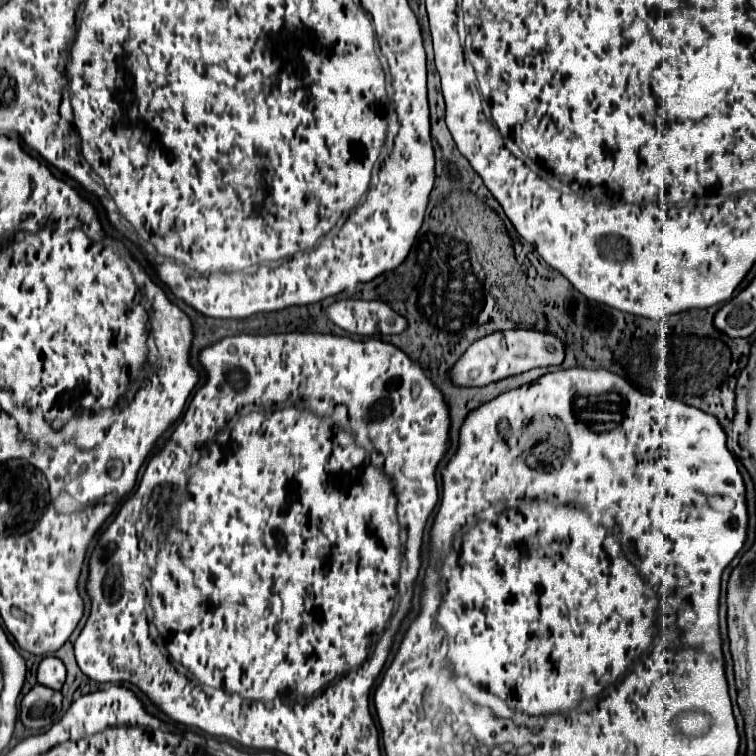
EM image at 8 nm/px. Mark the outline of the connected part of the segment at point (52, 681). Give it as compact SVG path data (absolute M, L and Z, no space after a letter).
M54 656L42 658L42 662L38 664L36 682L46 686L46 688L60 690L64 680L66 680L66 668L64 668L64 664L58 658L54 658Z

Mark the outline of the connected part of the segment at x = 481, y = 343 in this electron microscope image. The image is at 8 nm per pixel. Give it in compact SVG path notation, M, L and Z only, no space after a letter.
M516 328L516 330L496 332L494 336L486 336L474 342L466 350L464 358L460 358L452 368L452 382L456 386L484 386L514 374L522 374L536 366L558 366L562 364L562 360L564 360L564 348L556 336L536 330Z

